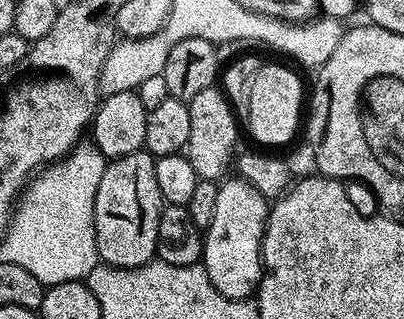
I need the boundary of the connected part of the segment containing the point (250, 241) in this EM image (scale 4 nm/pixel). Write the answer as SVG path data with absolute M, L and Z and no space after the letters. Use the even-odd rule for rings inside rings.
M229 176L217 187L215 196L215 217L203 234L203 265L211 284L228 298L249 300L261 284L263 259L261 244L265 240L265 223L269 221L270 203L249 182L240 176Z

